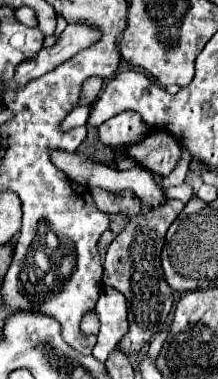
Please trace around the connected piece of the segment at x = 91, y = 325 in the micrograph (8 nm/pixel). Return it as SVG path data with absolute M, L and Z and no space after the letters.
M95 312L85 314L85 318L83 318L83 322L81 322L81 330L83 330L85 334L97 334L97 332L99 332L99 318L97 318Z

